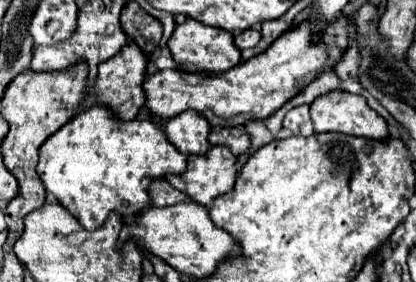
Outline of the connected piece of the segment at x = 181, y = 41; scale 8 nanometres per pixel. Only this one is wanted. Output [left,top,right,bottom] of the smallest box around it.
[168,20,262,72]

